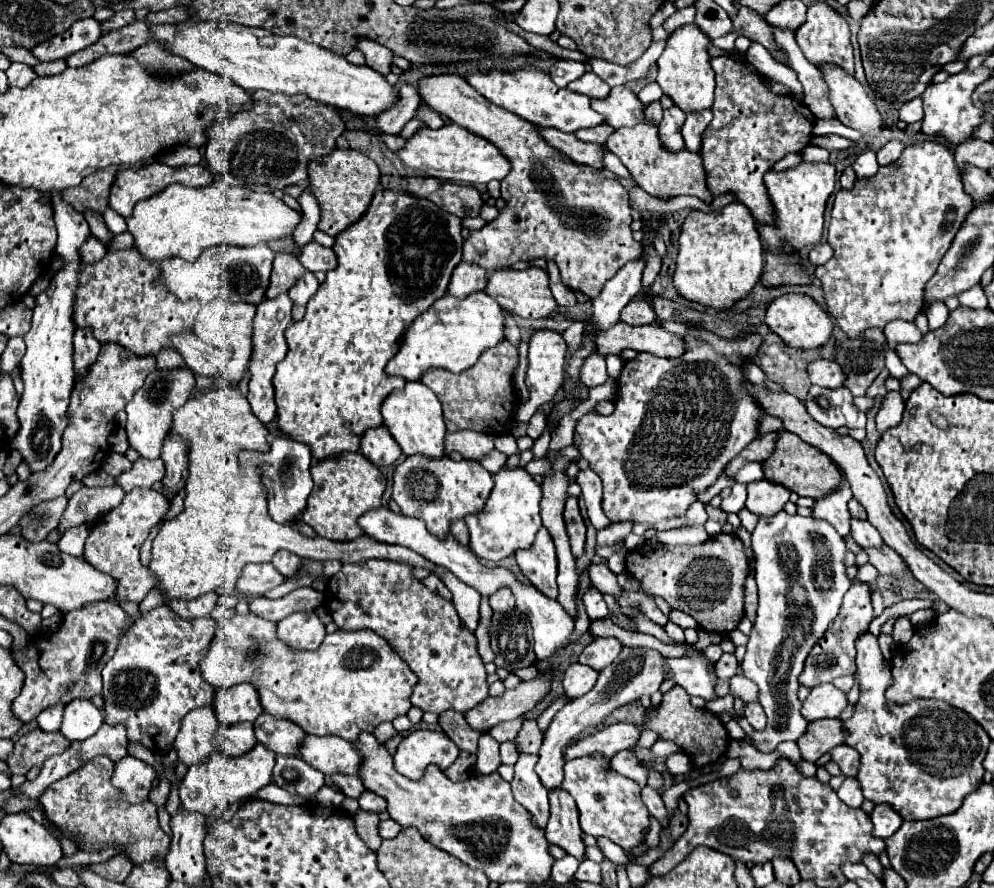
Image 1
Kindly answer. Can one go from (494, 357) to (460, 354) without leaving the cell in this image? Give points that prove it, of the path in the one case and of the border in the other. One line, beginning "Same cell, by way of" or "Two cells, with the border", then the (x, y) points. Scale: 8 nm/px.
Two cells, with the border (457, 374), (465, 373), (465, 370), (472, 368), (485, 350), (493, 348), (493, 346), (504, 340)

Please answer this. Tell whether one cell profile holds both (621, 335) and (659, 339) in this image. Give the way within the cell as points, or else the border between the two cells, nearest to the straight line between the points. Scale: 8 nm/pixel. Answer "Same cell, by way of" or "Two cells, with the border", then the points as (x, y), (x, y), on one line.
Same cell, by way of (640, 342)

